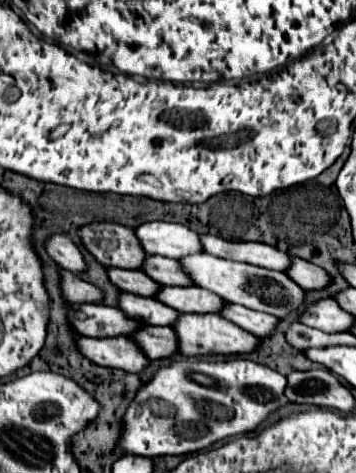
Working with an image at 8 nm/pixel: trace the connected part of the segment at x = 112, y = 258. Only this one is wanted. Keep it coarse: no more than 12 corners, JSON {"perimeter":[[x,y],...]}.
{"perimeter":[[115,222],[79,228],[89,254],[105,268],[141,268],[135,232]]}

